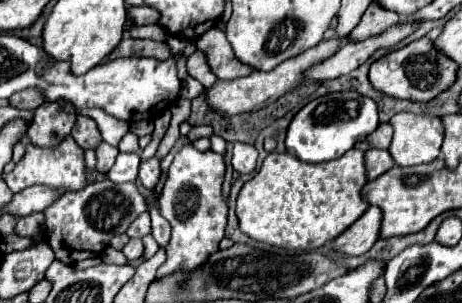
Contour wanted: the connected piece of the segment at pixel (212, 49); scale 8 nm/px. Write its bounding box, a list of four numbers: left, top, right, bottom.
[195,25,253,81]

